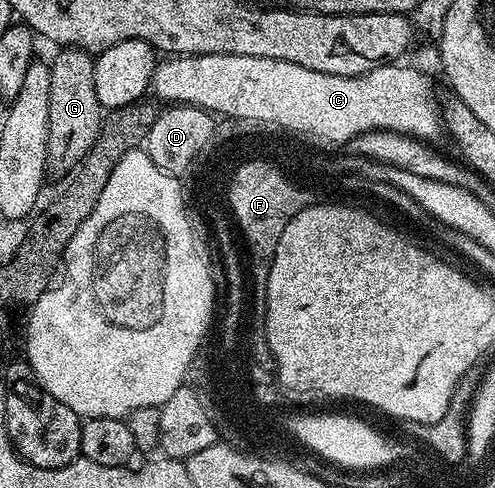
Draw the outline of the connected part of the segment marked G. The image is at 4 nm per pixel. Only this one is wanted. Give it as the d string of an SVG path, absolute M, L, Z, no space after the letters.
M64 48L56 59L51 59L50 72L50 132L48 133L48 165L67 175L75 171L90 152L100 131L102 107L98 92L94 92L93 55L79 48Z

